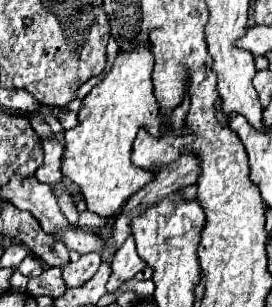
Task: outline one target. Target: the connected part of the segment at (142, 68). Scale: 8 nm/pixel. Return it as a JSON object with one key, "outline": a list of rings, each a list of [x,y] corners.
{"outline":[[[144,43],[134,45],[130,51],[118,51],[112,69],[82,99],[84,107],[78,113],[78,125],[66,131],[66,149],[60,169],[80,187],[88,211],[100,217],[116,215],[124,201],[154,177],[150,171],[130,163],[132,143],[140,125],[144,125],[150,135],[160,133],[162,115],[152,91],[152,65],[152,51],[144,47]]]}

